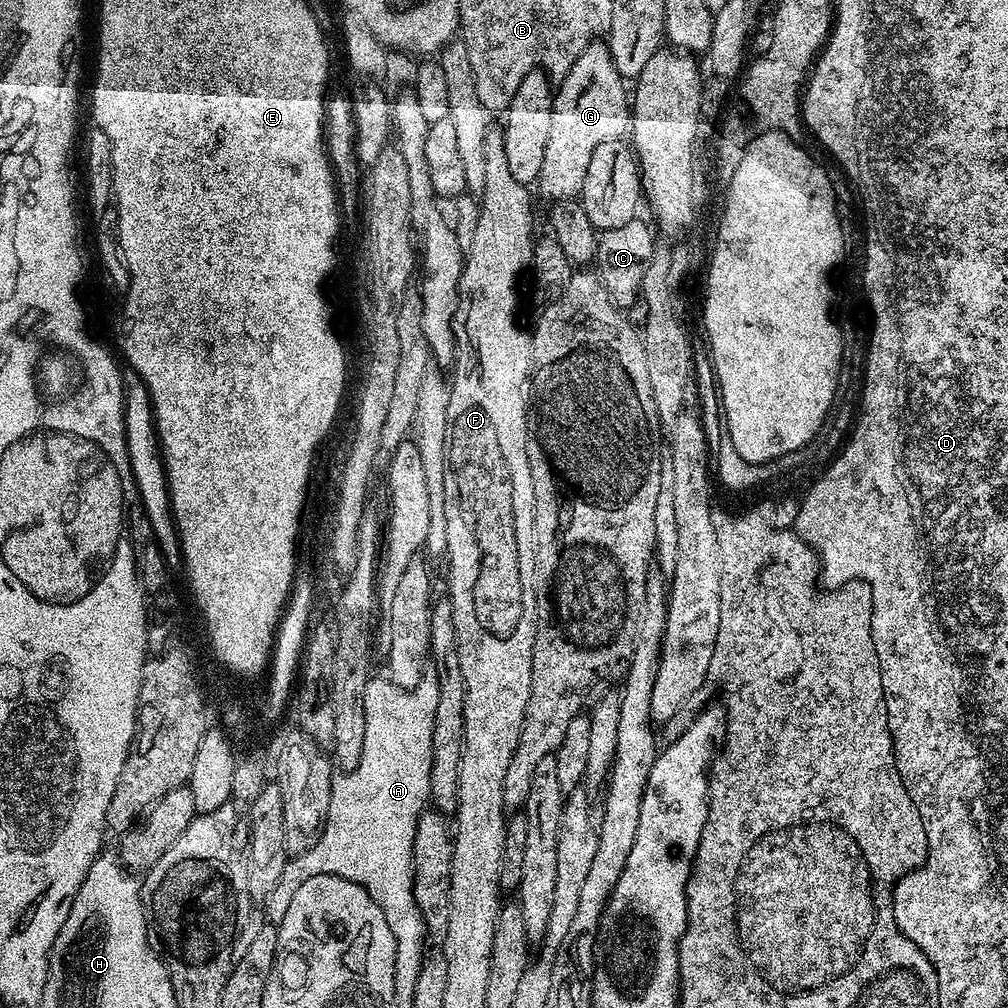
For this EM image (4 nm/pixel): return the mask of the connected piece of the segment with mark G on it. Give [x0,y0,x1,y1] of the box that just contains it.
[538,42,630,202]

